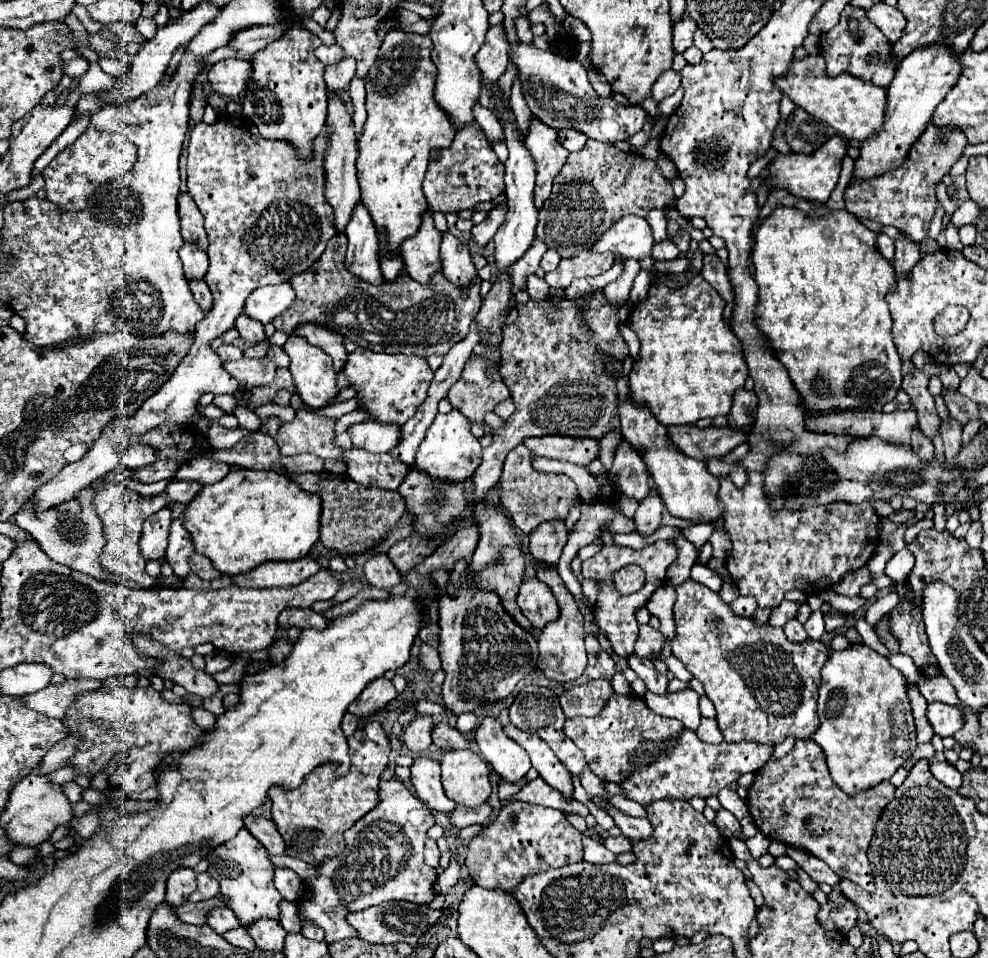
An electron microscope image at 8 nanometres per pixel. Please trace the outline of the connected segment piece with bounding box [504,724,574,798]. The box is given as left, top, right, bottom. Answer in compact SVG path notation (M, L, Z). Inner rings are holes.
M508 724L504 728L504 732L508 734L508 738L512 738L516 744L520 744L528 752L528 756L532 760L532 768L538 770L538 774L544 778L544 782L548 786L562 792L564 798L572 798L572 794L574 794L572 776L568 774L564 764L554 756L554 752L548 748L548 744L544 744L544 740L536 738L534 734L522 732L512 724Z

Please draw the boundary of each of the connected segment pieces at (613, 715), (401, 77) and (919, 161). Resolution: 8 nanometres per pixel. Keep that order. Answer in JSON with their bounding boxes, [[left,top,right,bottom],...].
[[564,693,682,784],[356,28,456,256],[846,124,968,242]]

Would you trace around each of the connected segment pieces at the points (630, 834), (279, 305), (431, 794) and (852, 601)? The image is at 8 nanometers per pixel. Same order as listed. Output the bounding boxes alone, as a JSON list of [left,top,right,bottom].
[[604,806,652,840],[244,282,294,324],[412,758,456,814],[818,590,866,613]]

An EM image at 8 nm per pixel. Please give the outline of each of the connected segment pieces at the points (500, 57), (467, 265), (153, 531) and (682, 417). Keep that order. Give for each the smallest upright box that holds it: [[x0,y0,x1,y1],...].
[[476,26,508,88],[440,232,476,288],[140,508,172,560],[630,274,748,426]]

